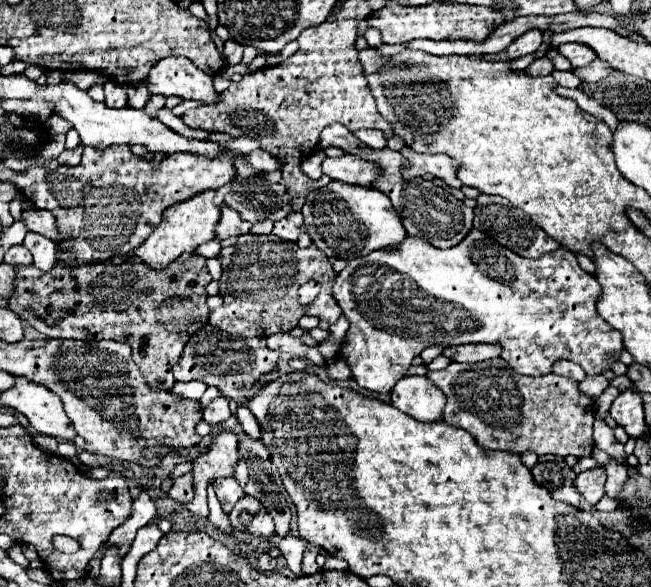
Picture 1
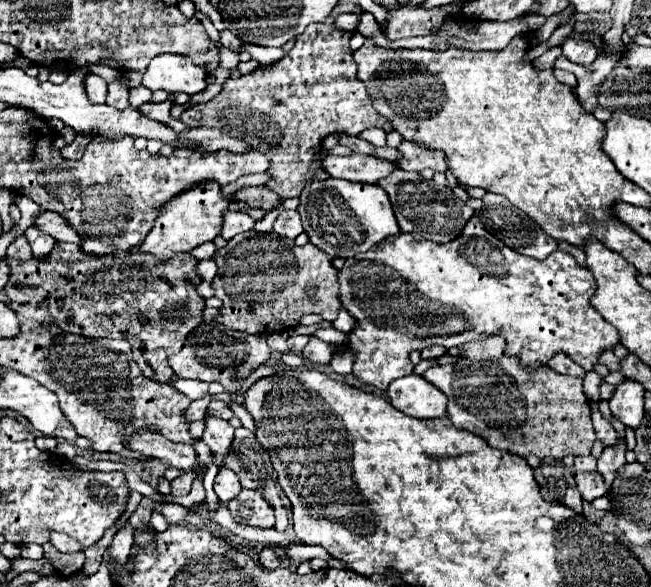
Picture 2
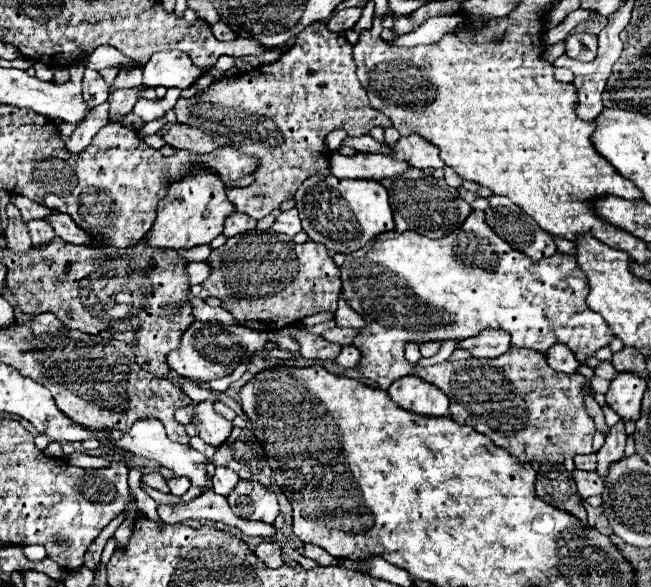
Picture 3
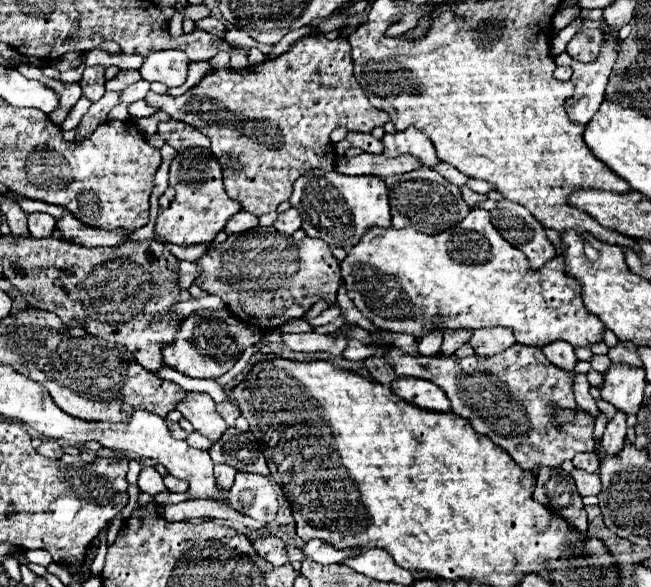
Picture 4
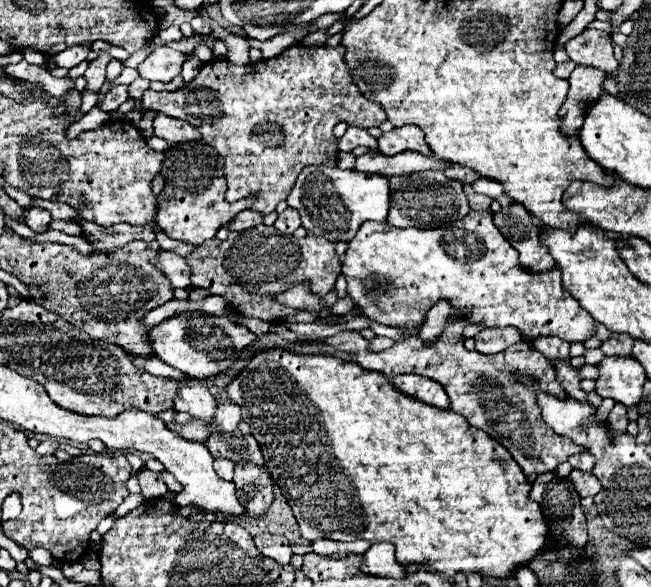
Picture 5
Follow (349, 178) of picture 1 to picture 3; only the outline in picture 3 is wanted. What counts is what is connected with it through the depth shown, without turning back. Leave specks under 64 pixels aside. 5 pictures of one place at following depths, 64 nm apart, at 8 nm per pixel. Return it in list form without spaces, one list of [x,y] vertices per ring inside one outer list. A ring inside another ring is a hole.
[[[340,152],[330,154],[330,172],[336,178],[350,180],[382,180],[392,178],[408,170],[406,162],[394,160],[386,154],[354,154],[342,156]]]

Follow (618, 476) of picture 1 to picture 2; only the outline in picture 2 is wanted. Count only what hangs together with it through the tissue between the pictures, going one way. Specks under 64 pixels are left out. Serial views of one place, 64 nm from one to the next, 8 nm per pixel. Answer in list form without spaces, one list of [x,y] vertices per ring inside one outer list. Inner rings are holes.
[[[620,440],[618,446],[614,448],[604,448],[600,460],[598,460],[598,472],[604,476],[608,488],[612,488],[612,480],[616,478],[616,472],[624,466],[624,452],[626,452],[626,442]]]

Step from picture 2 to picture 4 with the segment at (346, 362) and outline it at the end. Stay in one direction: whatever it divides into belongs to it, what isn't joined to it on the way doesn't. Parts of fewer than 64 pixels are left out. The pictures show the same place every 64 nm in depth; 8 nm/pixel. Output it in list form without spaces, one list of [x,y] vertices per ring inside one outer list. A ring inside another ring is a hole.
[[[352,340],[352,342],[346,346],[346,350],[342,352],[342,358],[346,358],[346,360],[366,360],[366,358],[372,356],[374,352],[378,352],[376,346],[364,346],[362,342]]]

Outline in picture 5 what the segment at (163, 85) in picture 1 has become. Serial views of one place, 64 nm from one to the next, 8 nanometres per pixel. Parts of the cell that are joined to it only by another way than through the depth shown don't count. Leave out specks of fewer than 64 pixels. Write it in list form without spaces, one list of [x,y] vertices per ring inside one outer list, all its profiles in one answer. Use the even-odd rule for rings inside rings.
[[[158,46],[154,52],[138,66],[138,72],[146,80],[160,80],[170,82],[182,72],[182,64],[186,60],[186,54],[172,50],[168,46]]]

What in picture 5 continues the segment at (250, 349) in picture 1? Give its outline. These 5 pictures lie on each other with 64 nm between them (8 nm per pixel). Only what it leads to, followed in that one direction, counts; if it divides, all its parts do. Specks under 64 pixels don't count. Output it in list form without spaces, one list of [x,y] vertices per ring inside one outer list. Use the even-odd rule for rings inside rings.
[[[188,312],[174,318],[168,318],[150,330],[150,340],[154,354],[166,364],[178,368],[190,378],[212,378],[226,372],[238,358],[238,354],[248,348],[256,334],[246,326],[230,322],[226,316],[210,316],[204,312]]]

